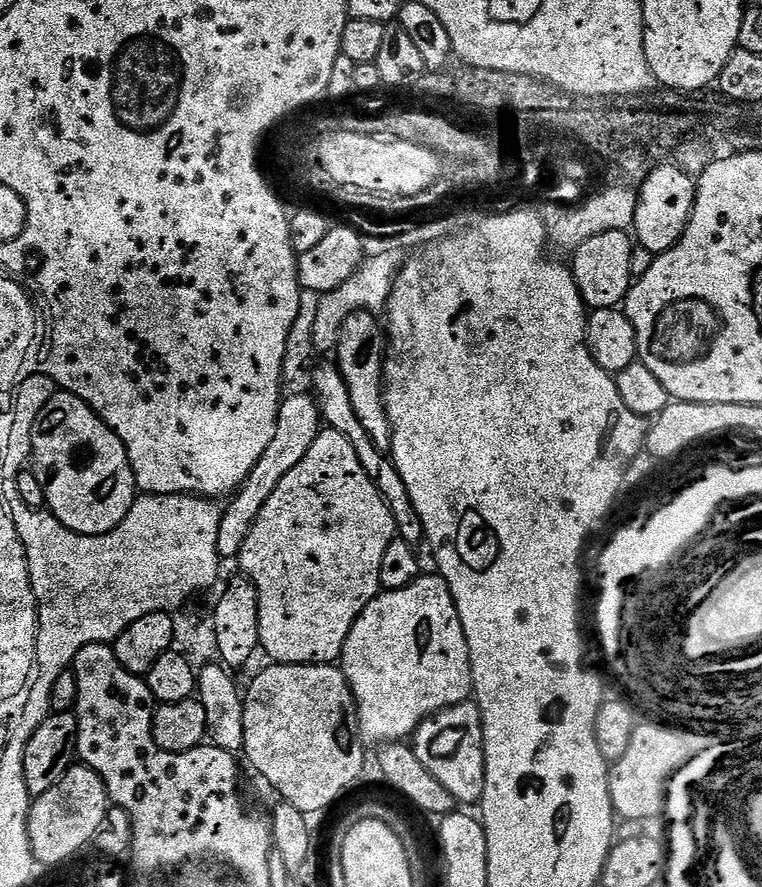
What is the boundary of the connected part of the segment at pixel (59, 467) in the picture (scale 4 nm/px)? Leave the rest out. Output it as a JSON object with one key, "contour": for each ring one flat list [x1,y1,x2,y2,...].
{"contour":[[57,391,40,412,31,463,44,483,47,511,83,536,104,536,114,531,138,495,126,446,111,426,73,392]]}

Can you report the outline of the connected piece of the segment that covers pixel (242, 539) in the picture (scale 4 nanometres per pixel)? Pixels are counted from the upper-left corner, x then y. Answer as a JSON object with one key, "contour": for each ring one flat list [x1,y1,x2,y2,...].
{"contour":[[311,395,308,396,292,396,289,400,287,397,281,403,278,426,274,426,274,439,270,441,269,449,258,460,258,466,248,475,246,482,231,497,232,505,223,509,224,517,218,532,218,548,222,558,239,557,258,514,262,514,262,506,266,506,270,494,278,490,278,482,282,482,282,478,286,478,286,474,290,474,290,470,306,458,310,446,314,446,314,438,322,431,320,405]]}

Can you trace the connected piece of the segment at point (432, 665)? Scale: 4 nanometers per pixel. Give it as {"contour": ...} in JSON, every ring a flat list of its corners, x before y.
{"contour":[[421,574,410,586,399,588,393,592,384,590,376,599,372,600,362,610,362,614,354,622,350,634,344,643,344,649,338,661,338,667,344,673,346,682,349,683,350,690,357,702,357,710,360,715,360,726,363,735,369,740,380,740,379,742,404,742,415,733,420,727,420,723,427,717,433,716,435,712,440,712,444,708,449,708,455,704,465,703,473,695,472,691,472,663,470,662,470,650,466,642,466,634,462,630,462,618,458,618,458,606,452,597,450,586,439,576,439,574]]}

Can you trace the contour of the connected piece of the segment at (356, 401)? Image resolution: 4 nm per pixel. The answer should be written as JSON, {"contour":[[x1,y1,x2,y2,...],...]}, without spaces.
{"contour":[[355,312,346,318,338,346,334,353,346,390,350,390,350,403,354,405,354,415,362,422,362,430,370,434,374,446,387,453,392,447,392,427,388,408,384,404,384,362,386,359,386,332,378,321,377,313]]}

